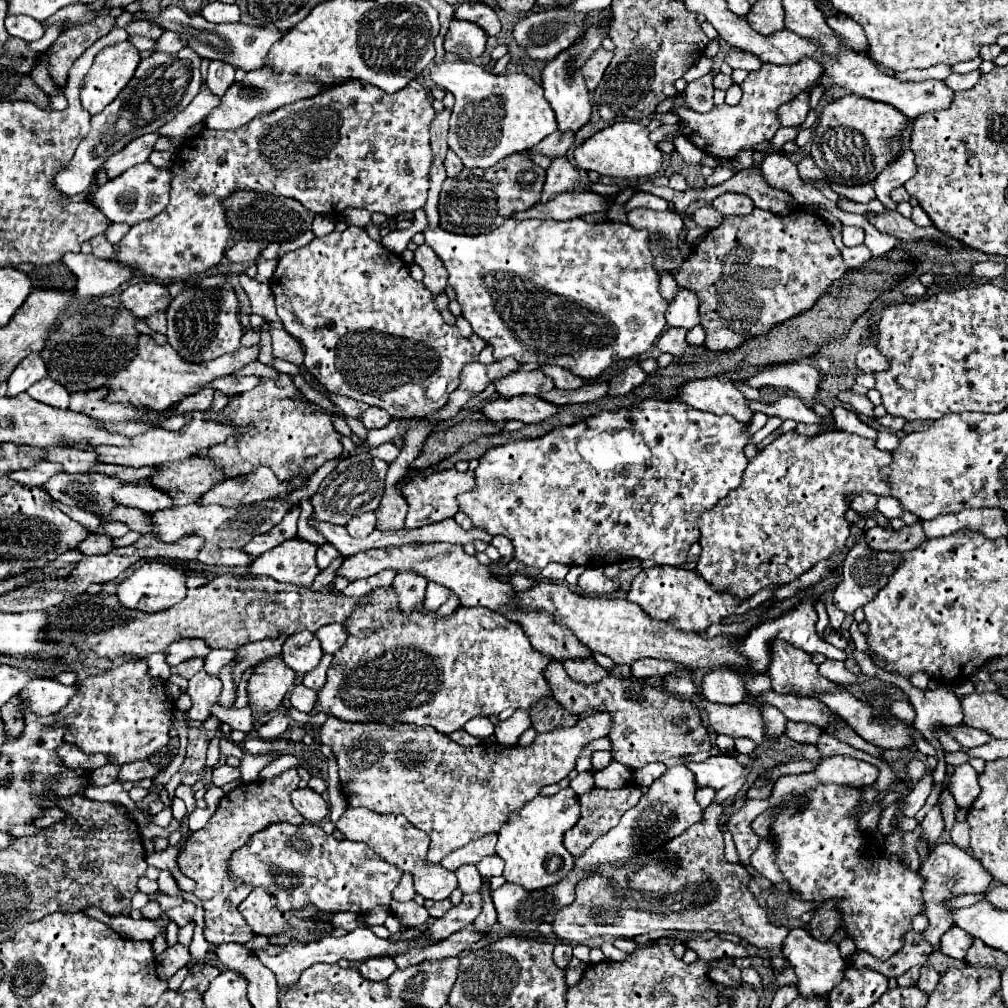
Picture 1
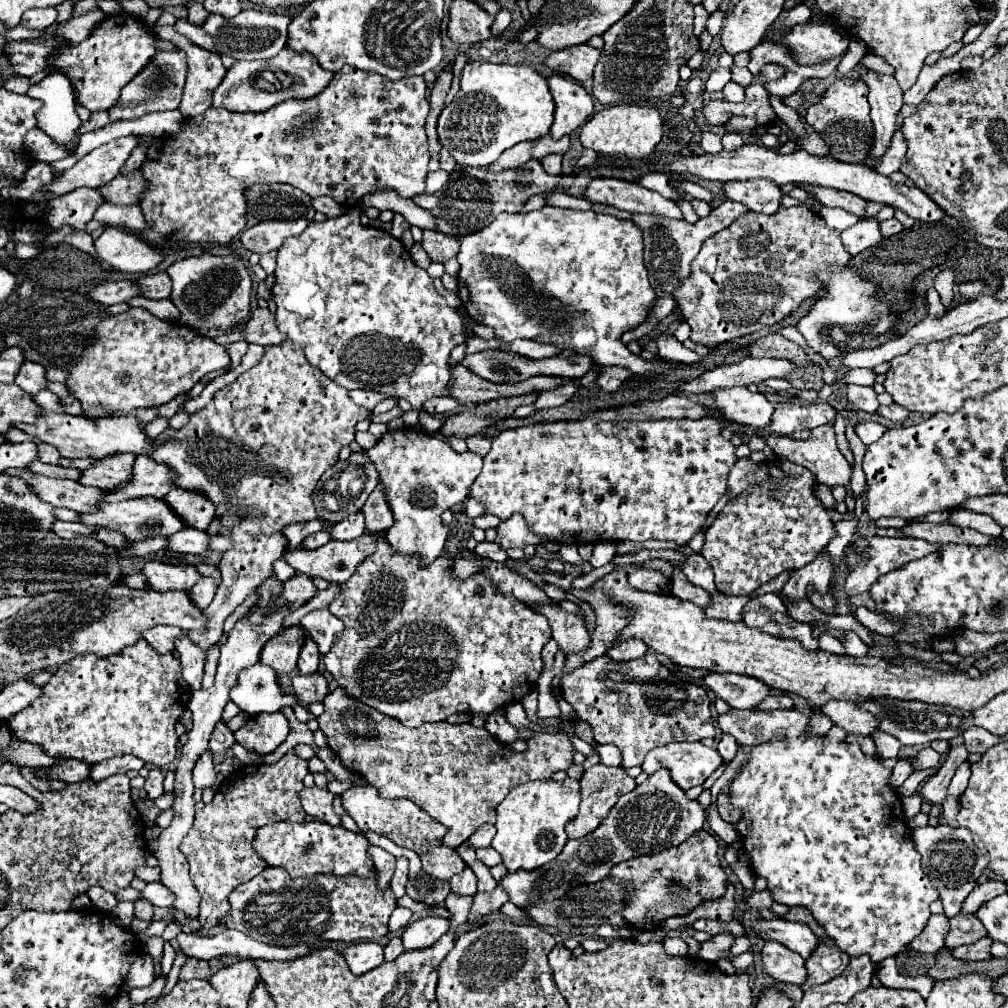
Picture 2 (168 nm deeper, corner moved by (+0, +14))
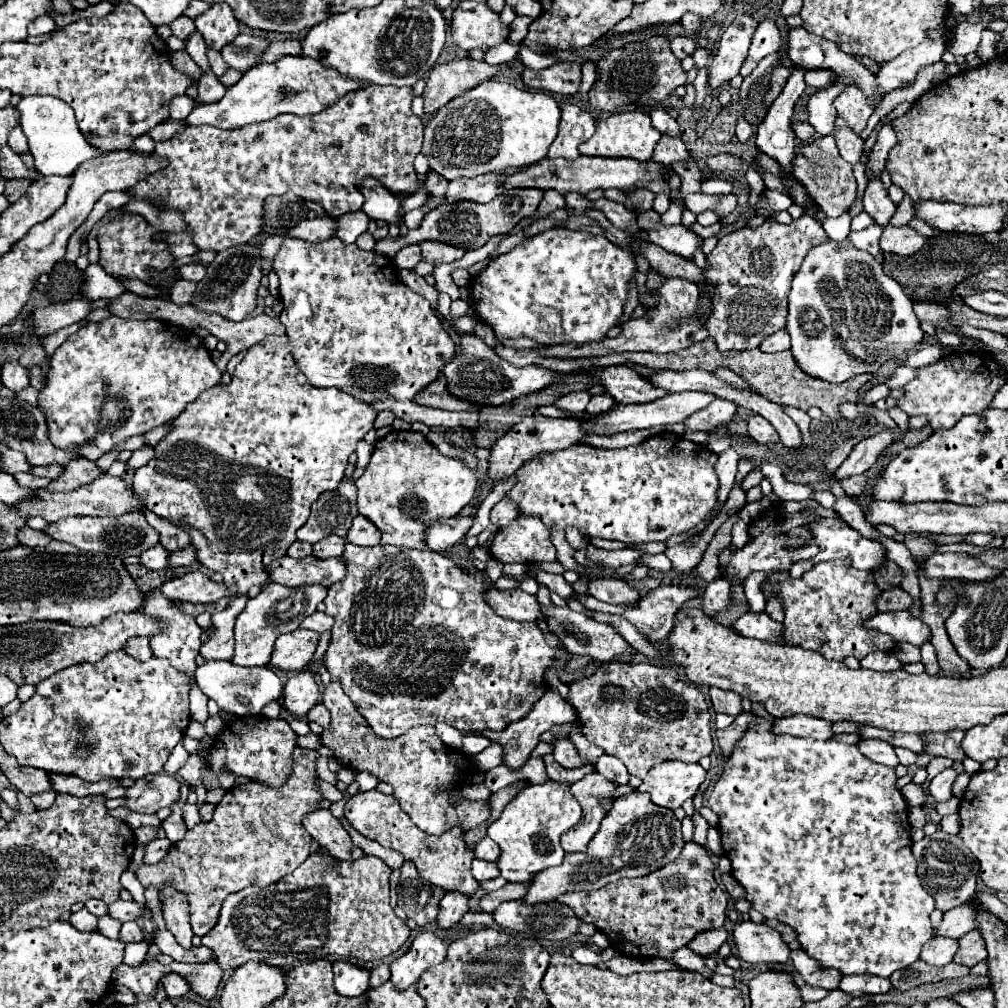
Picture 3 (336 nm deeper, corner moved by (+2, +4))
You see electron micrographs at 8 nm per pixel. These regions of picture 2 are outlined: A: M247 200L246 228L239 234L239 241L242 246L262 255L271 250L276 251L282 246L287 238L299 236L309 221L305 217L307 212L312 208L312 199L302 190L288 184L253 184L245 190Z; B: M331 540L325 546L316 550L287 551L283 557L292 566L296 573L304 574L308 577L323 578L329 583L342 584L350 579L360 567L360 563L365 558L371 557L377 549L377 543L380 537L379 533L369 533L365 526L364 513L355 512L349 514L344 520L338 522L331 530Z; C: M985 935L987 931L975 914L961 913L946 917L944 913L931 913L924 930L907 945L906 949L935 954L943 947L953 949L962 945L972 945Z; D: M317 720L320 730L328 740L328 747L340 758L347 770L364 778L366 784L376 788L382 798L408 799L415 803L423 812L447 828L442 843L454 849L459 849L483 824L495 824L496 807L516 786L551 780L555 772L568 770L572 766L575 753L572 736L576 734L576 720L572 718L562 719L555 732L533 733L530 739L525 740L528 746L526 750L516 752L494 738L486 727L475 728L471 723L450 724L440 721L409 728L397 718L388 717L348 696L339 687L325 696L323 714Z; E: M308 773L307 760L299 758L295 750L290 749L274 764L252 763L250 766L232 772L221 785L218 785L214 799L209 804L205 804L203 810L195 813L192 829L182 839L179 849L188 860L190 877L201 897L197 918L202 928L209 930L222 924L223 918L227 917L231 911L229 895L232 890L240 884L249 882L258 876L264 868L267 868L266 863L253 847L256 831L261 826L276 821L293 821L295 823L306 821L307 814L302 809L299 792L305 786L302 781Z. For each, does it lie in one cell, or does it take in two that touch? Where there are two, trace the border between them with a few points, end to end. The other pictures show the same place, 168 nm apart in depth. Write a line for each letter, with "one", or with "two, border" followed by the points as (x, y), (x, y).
A: two, border (304, 217), (292, 220), (266, 219), (246, 227)
B: two, border (367, 532), (352, 539), (331, 539)
C: two, border (949, 917), (949, 927), (944, 939), (945, 946)
D: one
E: one

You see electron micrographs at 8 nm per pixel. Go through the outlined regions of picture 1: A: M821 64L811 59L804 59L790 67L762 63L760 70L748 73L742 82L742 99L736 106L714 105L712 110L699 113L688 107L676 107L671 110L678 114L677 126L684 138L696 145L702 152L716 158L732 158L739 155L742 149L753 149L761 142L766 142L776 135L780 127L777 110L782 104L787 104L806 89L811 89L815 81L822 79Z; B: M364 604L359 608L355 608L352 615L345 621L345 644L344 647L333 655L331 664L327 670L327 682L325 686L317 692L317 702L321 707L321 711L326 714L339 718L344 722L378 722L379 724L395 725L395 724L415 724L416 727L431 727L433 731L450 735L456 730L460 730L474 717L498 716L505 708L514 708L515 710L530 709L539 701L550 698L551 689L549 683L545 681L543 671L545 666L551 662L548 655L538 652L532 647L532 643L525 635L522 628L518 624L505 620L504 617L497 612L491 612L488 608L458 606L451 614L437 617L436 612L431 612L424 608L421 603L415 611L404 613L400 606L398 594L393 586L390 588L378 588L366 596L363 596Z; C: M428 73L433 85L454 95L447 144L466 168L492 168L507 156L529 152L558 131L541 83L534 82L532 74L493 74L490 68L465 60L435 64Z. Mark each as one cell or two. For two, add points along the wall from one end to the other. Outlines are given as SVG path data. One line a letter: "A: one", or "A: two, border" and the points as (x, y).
A: one
B: one
C: one

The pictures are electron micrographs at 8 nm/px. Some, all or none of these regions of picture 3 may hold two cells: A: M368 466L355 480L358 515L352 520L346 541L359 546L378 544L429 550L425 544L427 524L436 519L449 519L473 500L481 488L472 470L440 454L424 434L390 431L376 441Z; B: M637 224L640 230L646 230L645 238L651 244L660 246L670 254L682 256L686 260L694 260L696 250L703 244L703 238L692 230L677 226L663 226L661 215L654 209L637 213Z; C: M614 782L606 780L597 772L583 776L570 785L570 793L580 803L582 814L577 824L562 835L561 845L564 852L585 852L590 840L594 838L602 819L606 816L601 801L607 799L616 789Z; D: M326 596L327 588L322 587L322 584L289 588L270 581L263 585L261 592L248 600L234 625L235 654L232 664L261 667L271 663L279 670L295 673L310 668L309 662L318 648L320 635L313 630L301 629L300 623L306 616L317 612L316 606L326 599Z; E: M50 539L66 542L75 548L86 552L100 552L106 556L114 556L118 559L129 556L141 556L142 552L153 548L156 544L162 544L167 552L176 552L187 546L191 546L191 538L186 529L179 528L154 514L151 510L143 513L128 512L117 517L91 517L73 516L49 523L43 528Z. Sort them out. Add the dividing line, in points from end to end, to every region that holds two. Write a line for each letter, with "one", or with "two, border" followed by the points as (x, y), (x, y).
A: two, border (358, 515), (362, 515), (378, 530), (380, 543)
B: one
C: one
D: two, border (299, 627), (294, 631), (280, 635), (275, 640), (269, 659), (270, 662)
E: two, border (143, 513), (147, 523), (158, 535), (159, 542)

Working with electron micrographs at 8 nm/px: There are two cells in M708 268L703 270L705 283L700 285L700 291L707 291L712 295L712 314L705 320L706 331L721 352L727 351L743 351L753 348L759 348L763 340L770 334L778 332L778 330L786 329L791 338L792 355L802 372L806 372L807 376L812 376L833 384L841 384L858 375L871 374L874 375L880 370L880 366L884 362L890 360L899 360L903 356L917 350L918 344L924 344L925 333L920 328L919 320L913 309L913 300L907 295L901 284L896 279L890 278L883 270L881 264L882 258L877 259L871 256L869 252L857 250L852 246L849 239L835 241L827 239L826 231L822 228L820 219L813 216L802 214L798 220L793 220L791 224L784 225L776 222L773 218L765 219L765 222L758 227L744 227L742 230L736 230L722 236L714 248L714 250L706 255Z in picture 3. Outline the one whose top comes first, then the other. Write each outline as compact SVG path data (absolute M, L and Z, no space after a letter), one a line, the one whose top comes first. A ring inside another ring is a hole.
M802 214L788 225L778 223L773 218L765 219L761 226L744 227L718 240L714 250L706 255L709 266L703 270L705 283L699 287L700 291L712 295L712 314L705 320L705 327L721 352L759 348L767 336L785 329L791 281L810 248L824 241L827 241L827 235L820 219L807 214Z
M827 239L824 243L810 248L810 251L806 253L798 272L795 272L794 279L791 281L790 294L788 295L788 316L786 317L785 329L791 338L790 351L792 351L792 355L794 355L794 360L802 372L806 372L807 376L812 376L833 384L841 384L858 375L874 375L880 370L880 366L882 366L884 362L899 360L903 356L917 350L916 346L918 346L918 344L924 344L925 333L922 331L922 328L920 328L919 320L916 318L914 310L912 310L913 300L910 295L907 295L904 288L896 279L887 276L883 270L881 261L882 258L877 259L875 256L871 256L869 252L854 248L849 239L841 241Z

